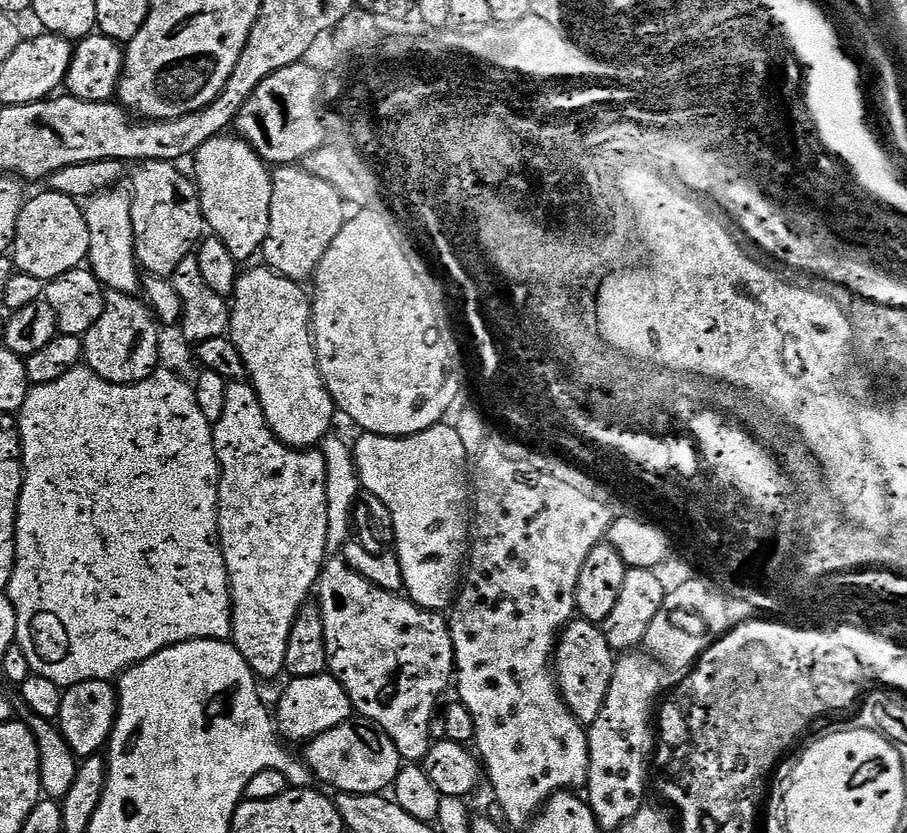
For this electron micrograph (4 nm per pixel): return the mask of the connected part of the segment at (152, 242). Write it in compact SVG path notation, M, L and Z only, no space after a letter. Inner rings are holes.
M146 160L137 168L140 169L133 174L130 187L136 263L149 276L171 278L182 258L193 255L205 235L200 193L195 183L176 169L179 167L175 163Z

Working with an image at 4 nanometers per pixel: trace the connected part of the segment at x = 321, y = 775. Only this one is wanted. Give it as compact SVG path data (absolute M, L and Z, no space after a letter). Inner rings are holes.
M367 722L356 723L339 724L334 730L326 730L326 734L307 741L308 749L302 753L302 759L319 783L321 780L329 784L337 793L375 796L395 785L402 761L394 742L384 732Z

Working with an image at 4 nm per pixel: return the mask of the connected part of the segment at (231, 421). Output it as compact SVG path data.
M233 380L226 386L226 406L222 410L222 418L218 418L218 422L213 427L212 437L216 457L220 463L220 497L216 507L216 517L220 527L220 549L228 571L228 589L232 595L231 643L236 645L242 658L248 660L248 664L261 681L272 680L276 675L284 672L286 642L290 642L290 630L294 626L294 618L298 618L301 608L309 603L316 581L320 578L320 571L324 569L324 561L329 555L327 550L326 459L323 458L320 450L301 450L289 448L288 445L283 444L270 430L258 394L252 389L251 383L244 380Z

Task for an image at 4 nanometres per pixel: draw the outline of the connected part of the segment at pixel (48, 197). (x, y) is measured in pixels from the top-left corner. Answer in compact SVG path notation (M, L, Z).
M43 191L34 198L29 197L19 214L12 259L17 271L49 282L68 271L79 269L87 261L90 232L83 207L75 197Z

